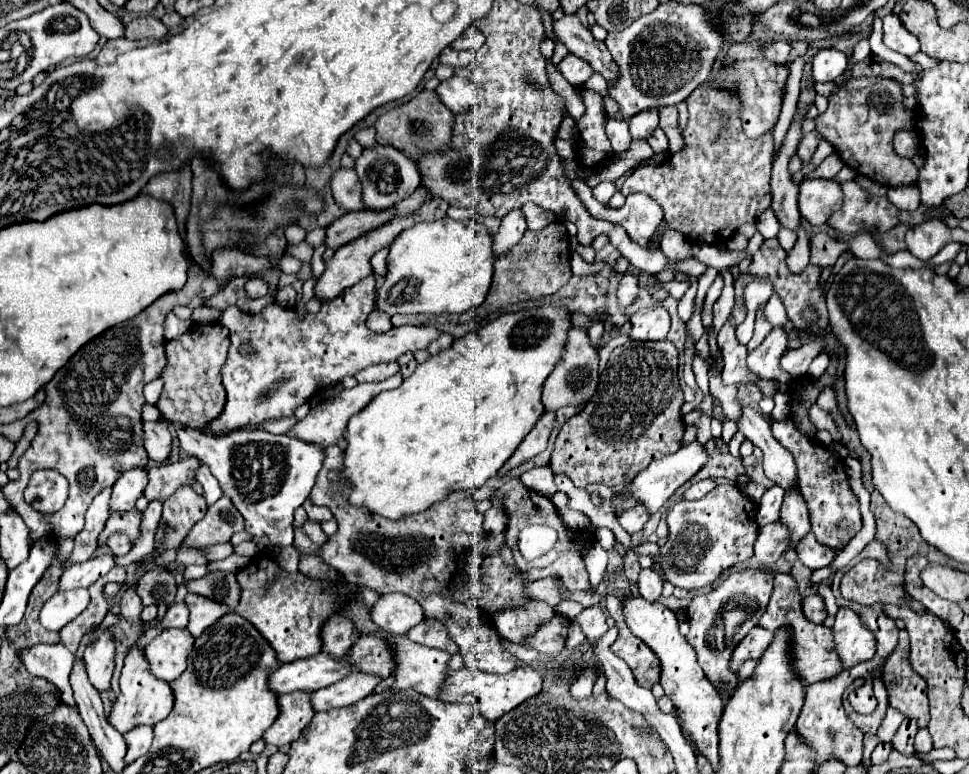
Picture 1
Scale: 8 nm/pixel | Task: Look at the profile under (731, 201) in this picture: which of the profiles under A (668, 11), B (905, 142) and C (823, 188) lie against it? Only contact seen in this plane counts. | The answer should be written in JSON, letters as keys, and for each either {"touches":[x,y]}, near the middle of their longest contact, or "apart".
{"A":{"touches":[697,87]},"B":"apart","C":"apart"}

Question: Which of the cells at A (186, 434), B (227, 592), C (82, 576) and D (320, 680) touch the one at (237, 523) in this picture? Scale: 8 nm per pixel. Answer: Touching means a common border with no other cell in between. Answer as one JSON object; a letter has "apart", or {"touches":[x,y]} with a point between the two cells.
{"A":{"touches":[236,509]},"B":"apart","C":"apart","D":"apart"}

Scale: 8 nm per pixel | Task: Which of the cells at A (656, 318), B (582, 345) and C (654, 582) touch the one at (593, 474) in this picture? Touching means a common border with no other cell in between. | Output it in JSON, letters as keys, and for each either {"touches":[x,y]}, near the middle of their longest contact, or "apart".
{"A":{"touches":[648,340]},"B":{"touches":[594,392]},"C":"apart"}

